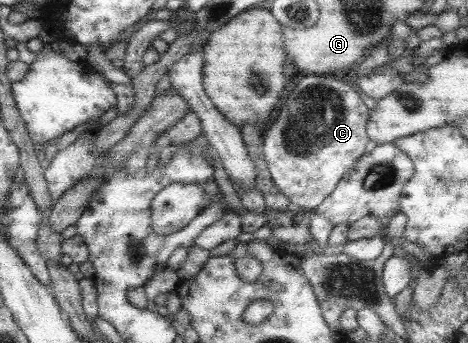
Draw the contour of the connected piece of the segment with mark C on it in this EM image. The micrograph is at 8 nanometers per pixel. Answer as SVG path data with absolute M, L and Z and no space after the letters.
M332 74L307 75L297 85L289 85L277 107L277 117L269 123L269 129L264 129L264 135L260 135L260 155L275 189L289 200L290 205L313 212L343 174L353 168L357 158L365 153L365 143L370 140L365 131L367 118L368 109L360 94L351 84L333 79Z

